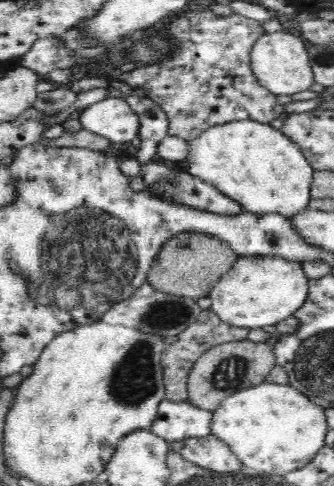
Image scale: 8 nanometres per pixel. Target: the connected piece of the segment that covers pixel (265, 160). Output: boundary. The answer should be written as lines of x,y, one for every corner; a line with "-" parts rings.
234,120
203,131
196,139
191,139
188,145
188,173
192,177
213,184
223,195
238,201
245,211
294,216
309,208
314,170
297,144
271,125
252,120

